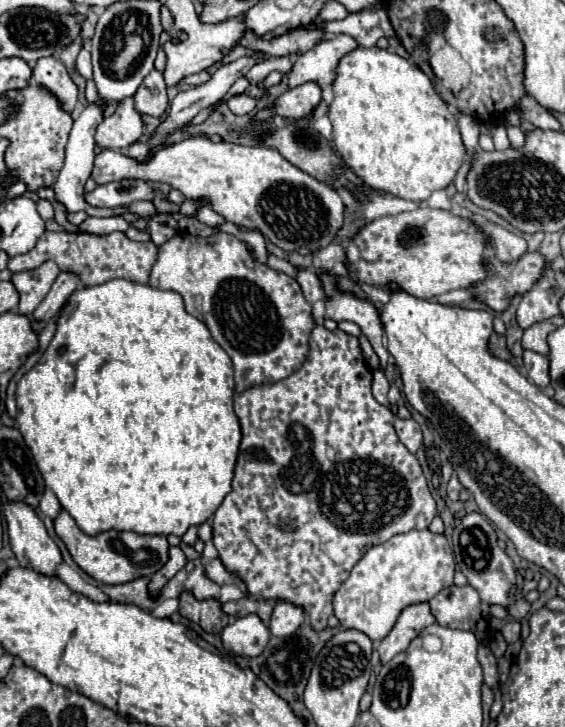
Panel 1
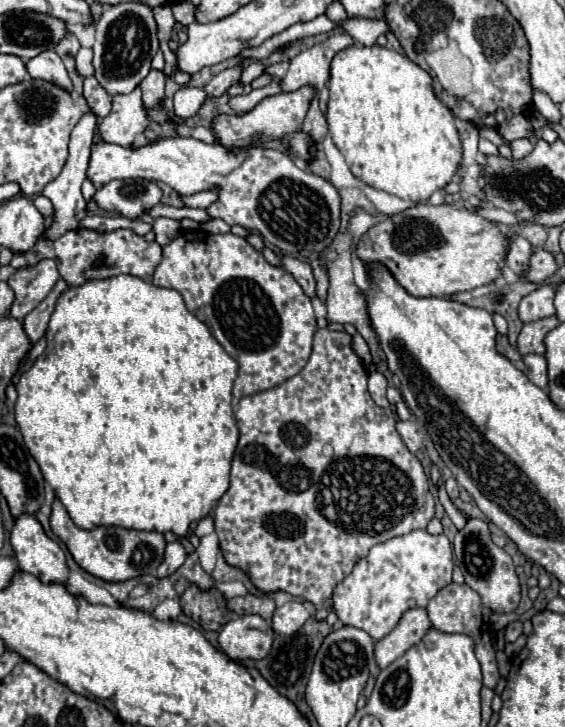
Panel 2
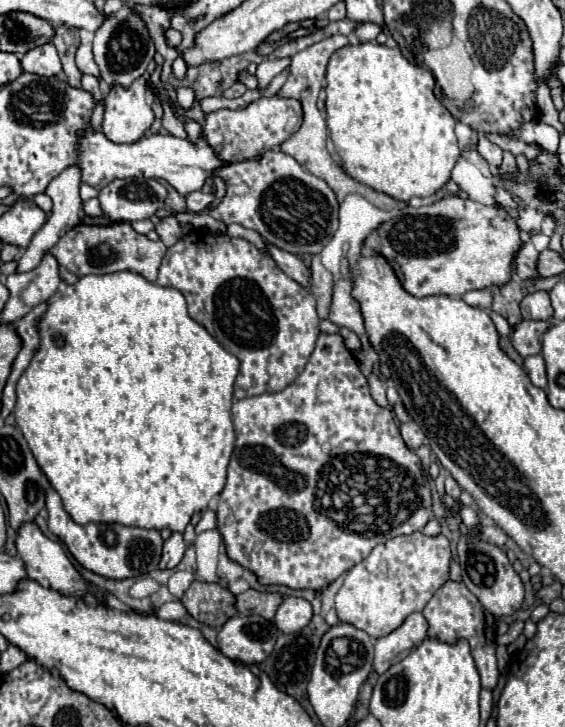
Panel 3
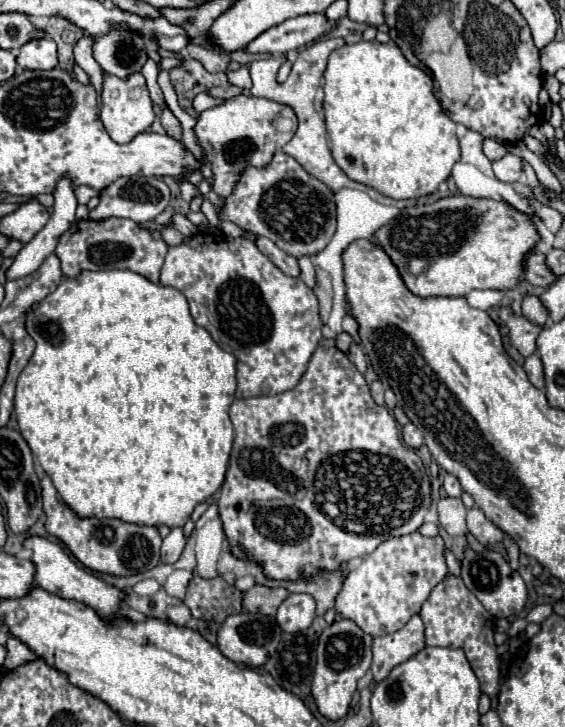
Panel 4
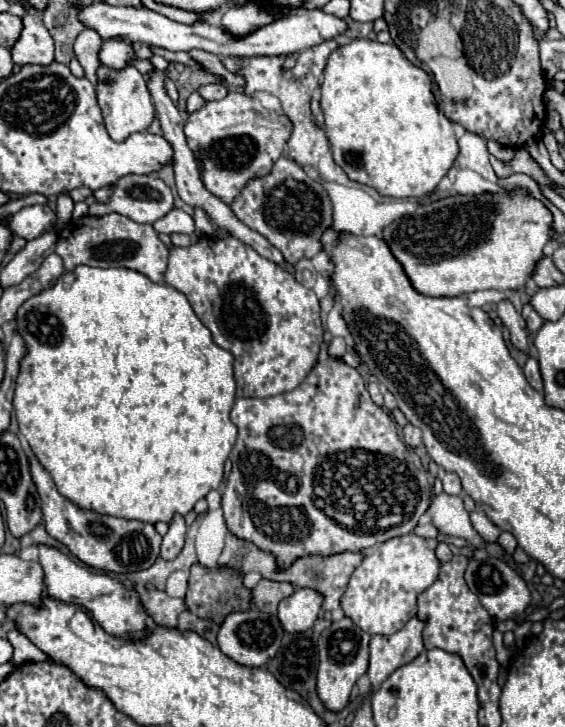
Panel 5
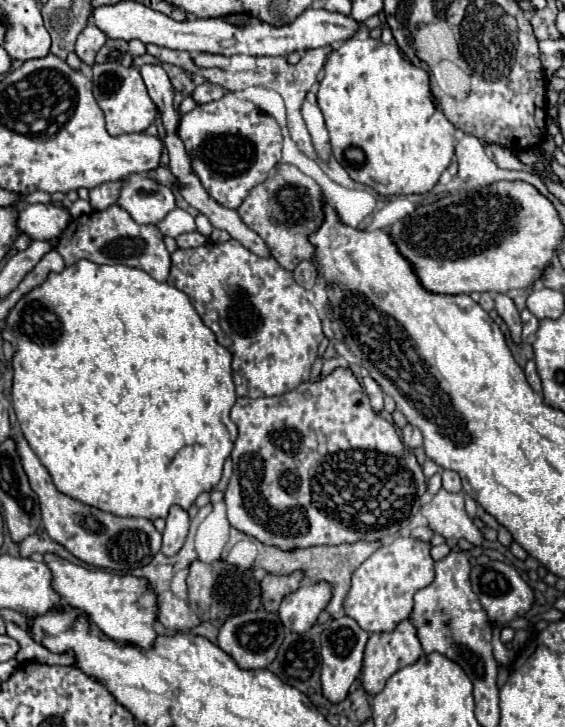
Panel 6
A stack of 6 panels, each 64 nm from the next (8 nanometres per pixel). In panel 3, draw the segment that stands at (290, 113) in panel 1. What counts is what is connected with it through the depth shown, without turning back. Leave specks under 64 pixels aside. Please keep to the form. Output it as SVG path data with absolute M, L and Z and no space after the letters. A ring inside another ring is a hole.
M270 96L252 102L246 108L238 110L216 110L206 116L206 124L202 126L208 144L218 152L218 156L226 162L238 162L246 158L256 158L260 152L266 152L274 146L280 146L288 140L302 124L302 104L296 98Z

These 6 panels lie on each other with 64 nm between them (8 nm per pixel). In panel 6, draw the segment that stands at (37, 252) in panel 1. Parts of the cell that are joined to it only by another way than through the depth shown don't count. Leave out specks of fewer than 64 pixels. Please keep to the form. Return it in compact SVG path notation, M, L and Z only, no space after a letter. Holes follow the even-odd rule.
M110 206L102 212L84 214L82 218L74 218L58 238L56 252L64 258L66 266L76 264L78 260L90 260L94 264L126 264L148 272L158 282L166 282L170 272L170 254L162 242L162 234L158 232L158 228L152 224L138 226L128 216L128 212L116 206Z

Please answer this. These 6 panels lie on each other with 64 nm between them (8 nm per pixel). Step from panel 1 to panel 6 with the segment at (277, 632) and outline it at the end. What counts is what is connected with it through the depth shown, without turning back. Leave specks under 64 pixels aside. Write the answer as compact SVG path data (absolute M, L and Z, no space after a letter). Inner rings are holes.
M320 582L320 584L302 584L296 592L288 594L282 604L280 604L280 620L284 628L292 632L306 632L310 630L318 614L326 608L330 600L330 586Z

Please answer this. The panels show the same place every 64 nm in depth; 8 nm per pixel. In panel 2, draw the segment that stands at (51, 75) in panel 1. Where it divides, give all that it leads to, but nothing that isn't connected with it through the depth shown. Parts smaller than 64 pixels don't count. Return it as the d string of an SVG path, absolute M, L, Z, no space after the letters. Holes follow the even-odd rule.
M52 50L52 52L42 52L40 56L32 58L28 64L28 74L32 78L40 78L40 80L48 80L50 84L56 84L58 88L66 90L66 92L72 92L74 86L72 82L68 80L68 74L66 74L66 68L64 68L64 62L60 60L60 56Z

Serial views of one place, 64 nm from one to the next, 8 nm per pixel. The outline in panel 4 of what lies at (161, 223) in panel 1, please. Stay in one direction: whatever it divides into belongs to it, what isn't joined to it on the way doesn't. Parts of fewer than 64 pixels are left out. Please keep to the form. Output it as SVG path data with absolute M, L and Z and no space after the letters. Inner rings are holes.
M168 222L168 224L162 228L162 238L164 238L164 242L166 242L168 246L176 246L176 244L180 244L180 242L184 240L184 236L172 226L172 222Z

